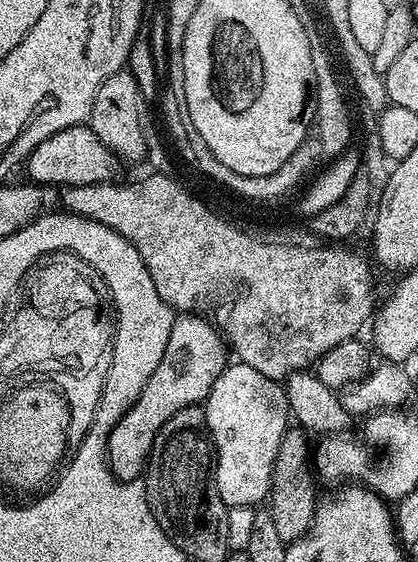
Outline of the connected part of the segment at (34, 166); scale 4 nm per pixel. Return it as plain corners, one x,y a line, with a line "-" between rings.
79,125
60,129
60,133
52,133
26,158
24,171
29,178
39,185
49,185
59,189
75,187
76,185
92,185
93,183
109,183
117,180
120,160
89,125

